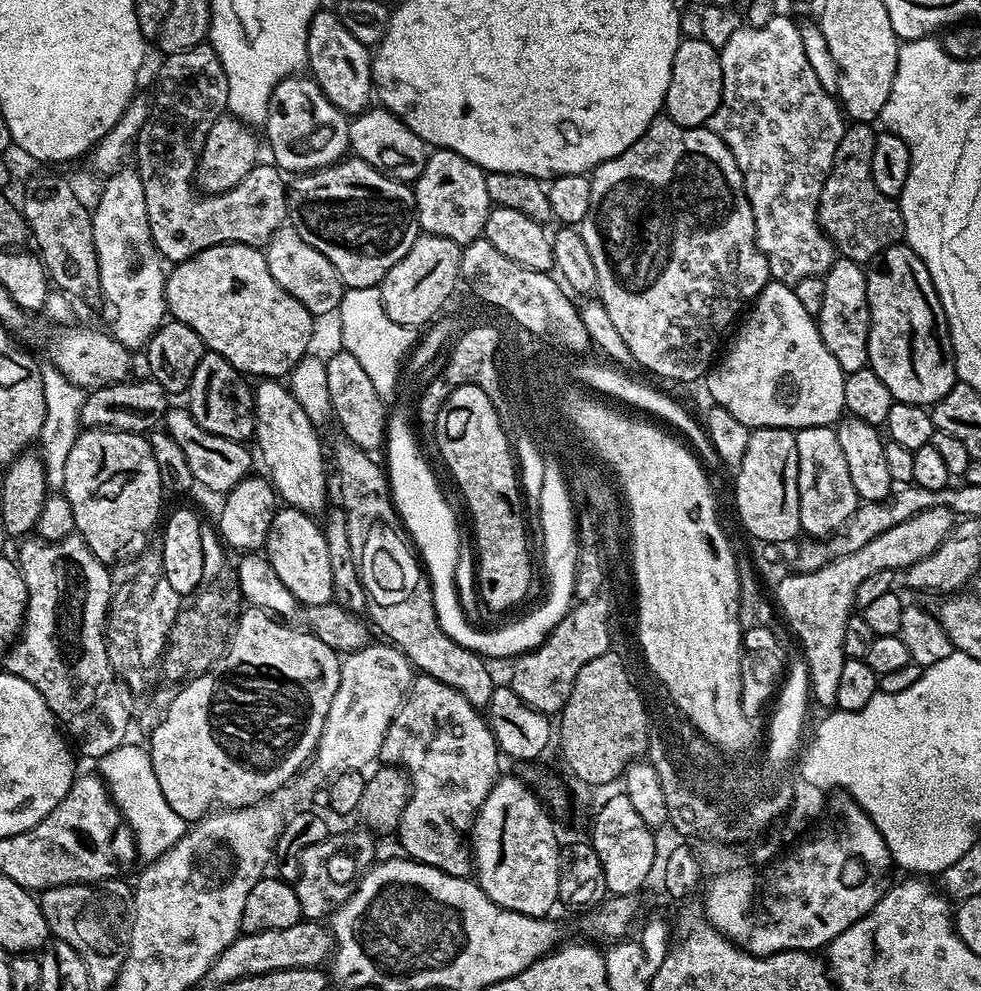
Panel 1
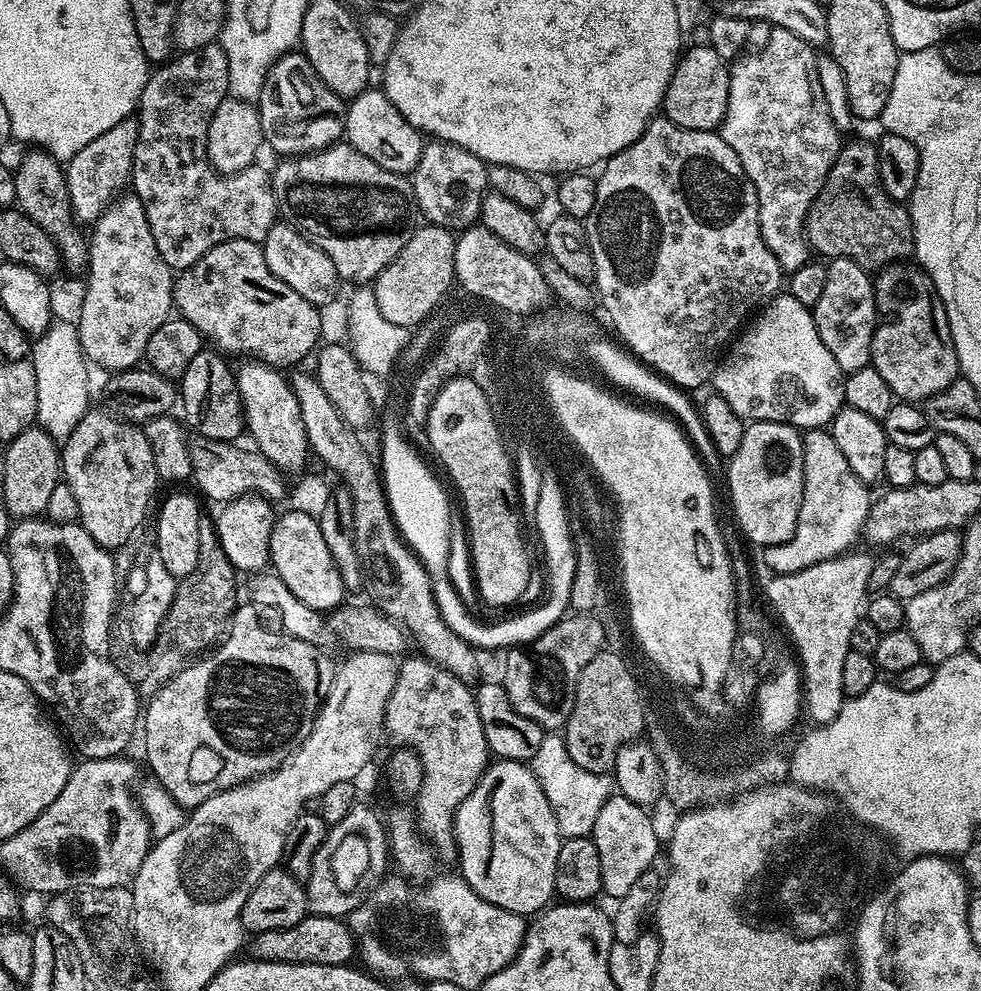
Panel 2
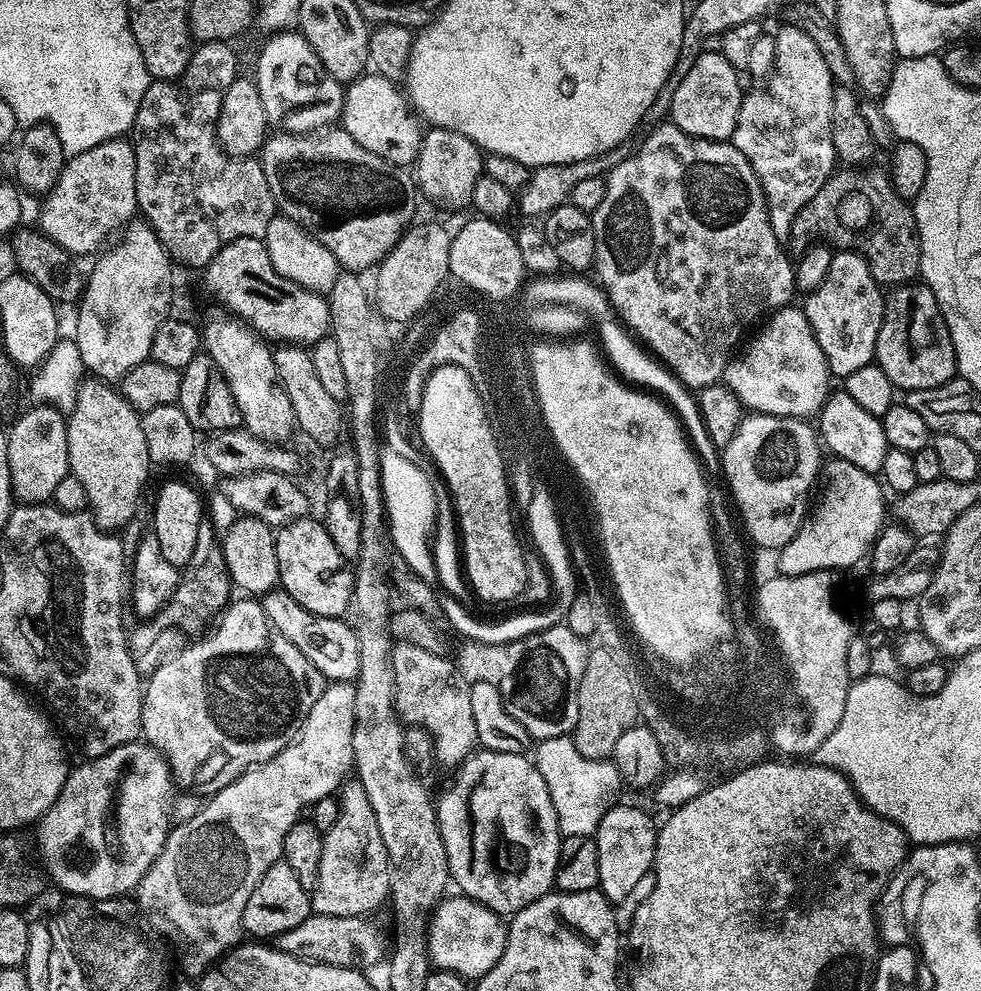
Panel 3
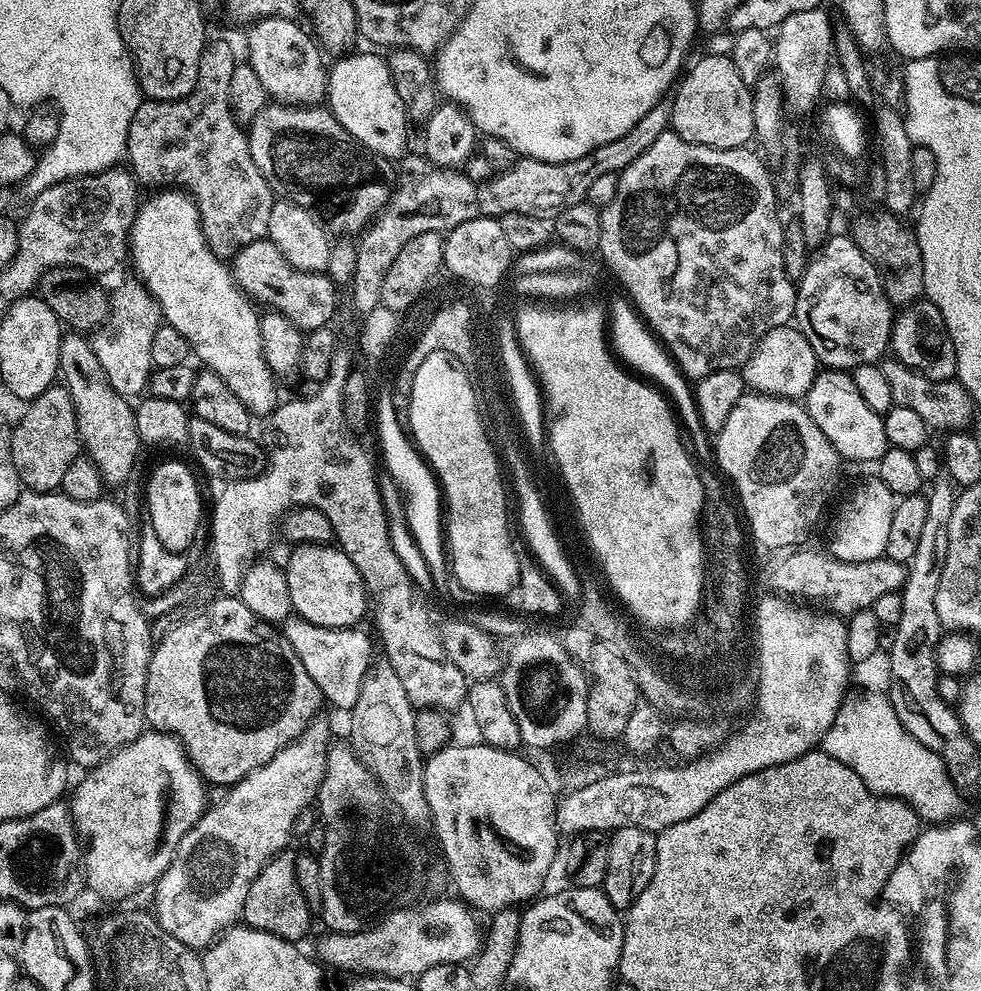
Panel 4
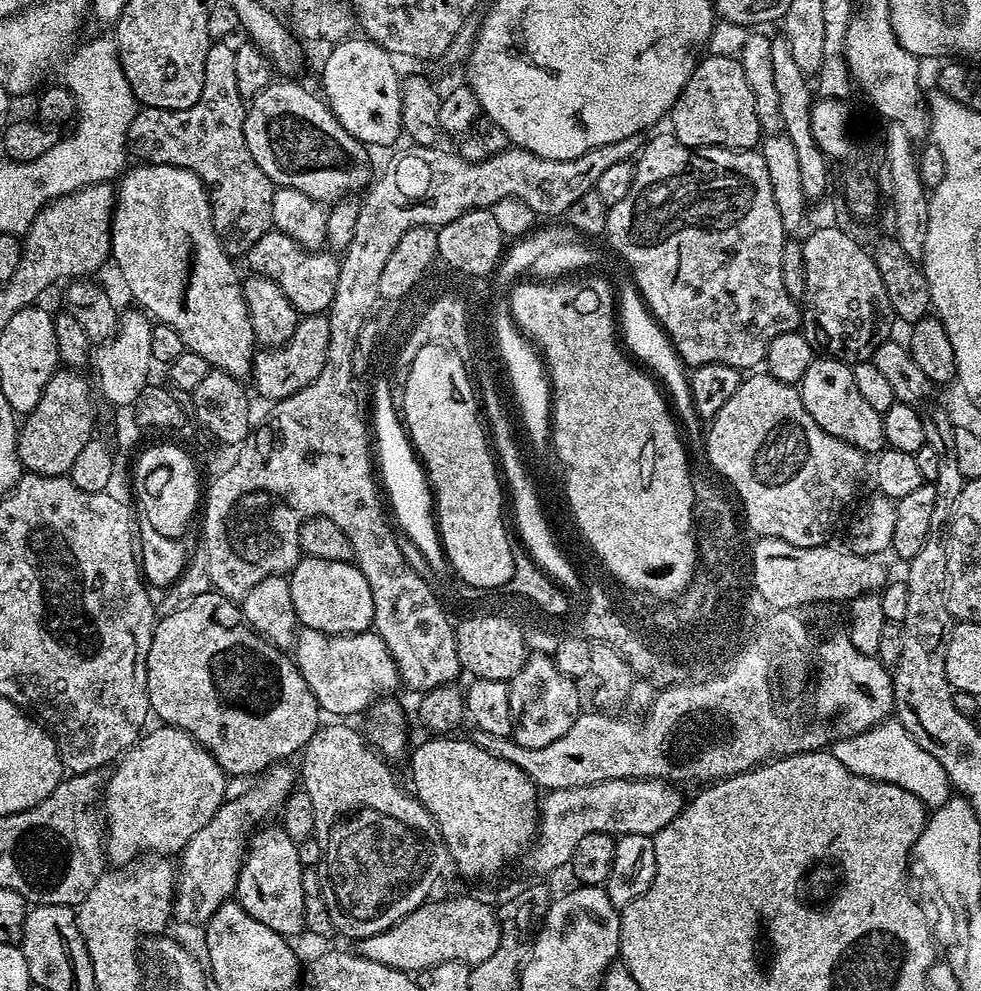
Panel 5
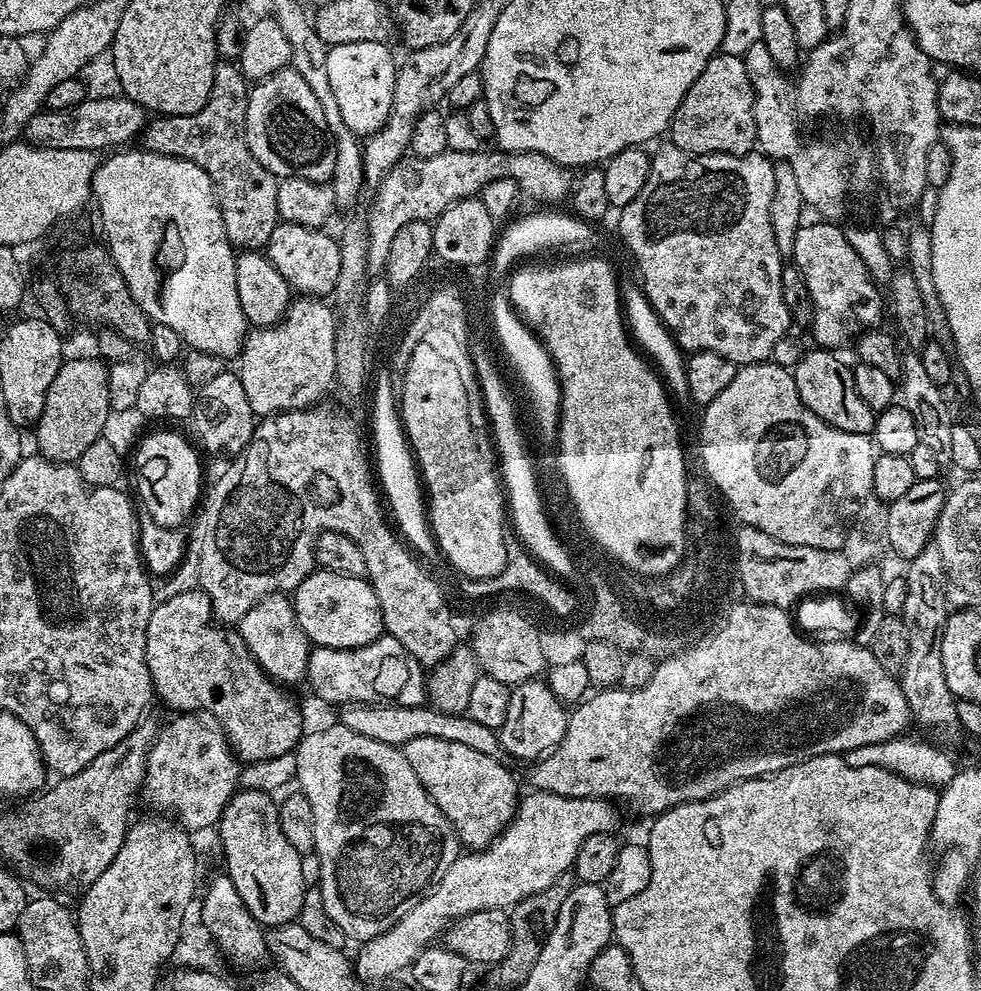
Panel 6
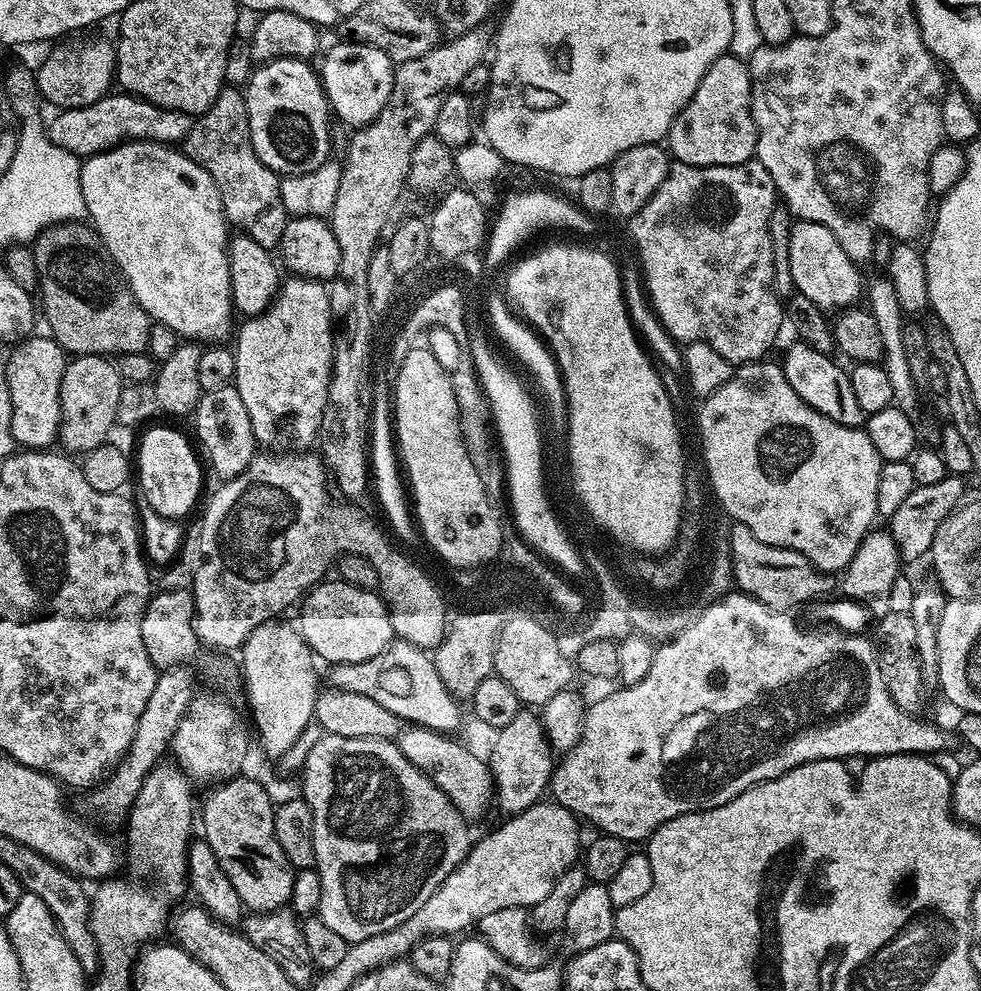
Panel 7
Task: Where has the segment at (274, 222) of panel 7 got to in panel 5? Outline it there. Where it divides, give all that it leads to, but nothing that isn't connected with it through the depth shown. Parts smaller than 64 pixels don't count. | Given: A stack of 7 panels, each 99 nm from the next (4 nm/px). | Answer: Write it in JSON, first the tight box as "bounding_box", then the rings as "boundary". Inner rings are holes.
{"bounding_box":[128,42,276,258],"boundary":[[[228,42],[209,43],[202,94],[198,102],[194,102],[194,106],[186,106],[186,110],[141,107],[134,122],[130,122],[128,142],[131,151],[141,156],[141,161],[150,164],[169,164],[195,174],[208,192],[208,201],[212,207],[212,225],[220,245],[229,256],[244,258],[254,246],[254,242],[258,242],[258,238],[262,238],[262,234],[266,234],[272,228],[272,203],[276,188],[272,179],[258,166],[258,162],[254,162],[246,146],[246,98],[238,90],[238,77],[234,75],[236,48],[230,45]]]}

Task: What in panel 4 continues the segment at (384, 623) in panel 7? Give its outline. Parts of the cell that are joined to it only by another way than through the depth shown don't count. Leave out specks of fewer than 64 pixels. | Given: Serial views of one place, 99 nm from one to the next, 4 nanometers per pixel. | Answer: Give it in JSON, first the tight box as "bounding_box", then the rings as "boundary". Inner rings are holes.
{"bounding_box":[286,543,370,628],"boundary":[[[297,543],[294,550],[296,552],[288,556],[286,575],[295,615],[321,624],[323,628],[359,625],[360,615],[370,608],[370,596],[364,593],[365,585],[358,570],[352,567],[343,550],[331,543]]]}

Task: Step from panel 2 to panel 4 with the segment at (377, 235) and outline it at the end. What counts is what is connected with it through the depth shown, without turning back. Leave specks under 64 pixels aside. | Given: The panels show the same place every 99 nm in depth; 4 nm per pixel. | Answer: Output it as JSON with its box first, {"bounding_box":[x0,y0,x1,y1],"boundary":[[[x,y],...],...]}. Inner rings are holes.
{"bounding_box":[248,102,398,238],"boundary":[[[276,102],[263,108],[252,120],[248,145],[254,166],[262,170],[273,193],[303,208],[321,208],[329,233],[336,235],[337,232],[340,235],[337,237],[340,238],[352,238],[352,235],[355,237],[363,233],[387,208],[398,180],[393,161],[374,154],[366,146],[359,144],[324,106],[285,106]]]}

